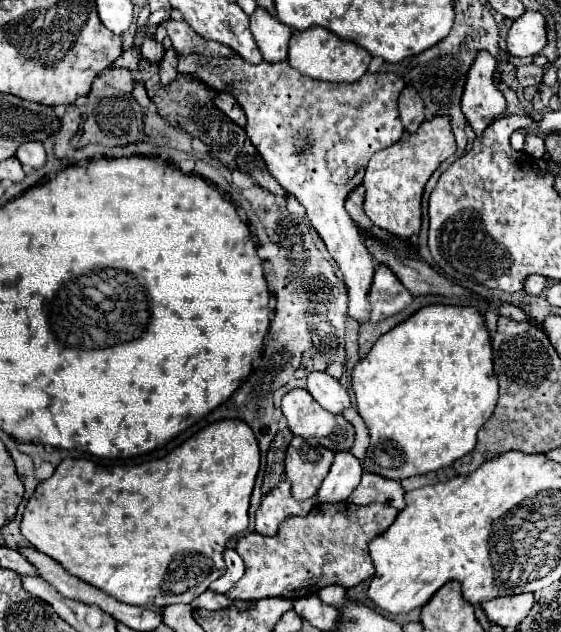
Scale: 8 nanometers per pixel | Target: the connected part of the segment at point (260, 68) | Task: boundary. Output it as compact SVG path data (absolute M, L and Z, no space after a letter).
M184 19L166 21L166 33L172 39L172 47L178 55L178 73L192 75L206 83L210 89L222 93L230 93L238 105L246 113L246 133L254 147L260 151L262 159L266 161L266 167L274 175L274 179L290 193L294 195L306 209L306 219L316 229L316 233L322 237L330 257L338 263L344 283L348 287L348 315L360 323L366 321L368 305L366 305L366 293L374 275L374 263L372 257L364 245L364 239L360 237L354 221L348 217L344 209L344 201L348 193L362 183L366 165L370 157L396 143L402 133L402 121L398 115L398 95L404 89L404 81L398 73L364 73L360 81L354 81L350 85L330 85L324 81L314 81L300 71L292 69L288 61L280 63L266 63L252 65L242 61L230 47L200 37Z

